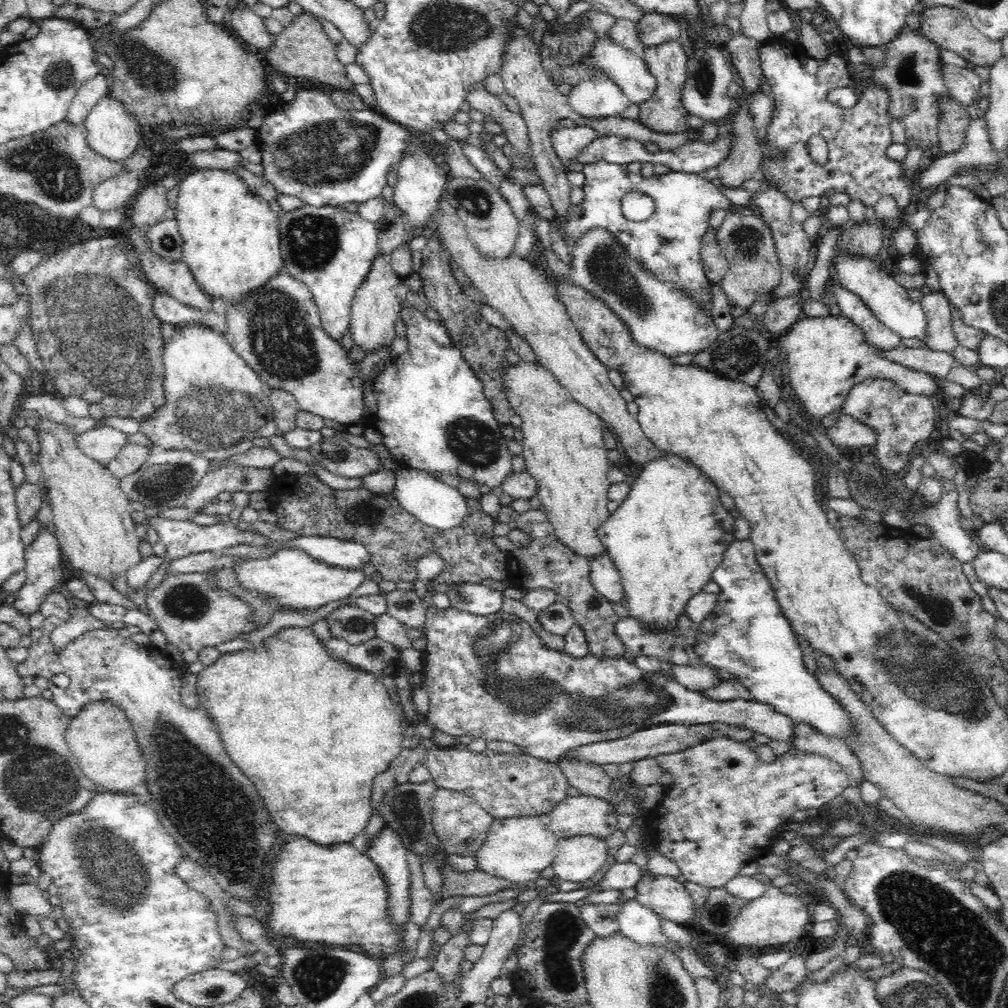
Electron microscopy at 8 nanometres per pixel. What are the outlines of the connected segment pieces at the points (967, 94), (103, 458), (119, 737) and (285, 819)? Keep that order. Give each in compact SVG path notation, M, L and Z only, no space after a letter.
M942 63L941 71L944 85L958 104L968 106L979 101L982 80L972 69Z
M105 425L81 433L79 439L79 448L89 458L107 464L122 452L126 444L130 444L128 436L113 427Z
M106 701L87 705L82 712L71 718L66 728L65 741L78 761L84 776L101 790L111 793L127 793L134 786L146 783L146 764L135 740L134 729L126 714L118 706Z
M283 628L275 635L264 639L260 646L252 647L247 644L244 650L233 653L228 653L228 650L223 651L214 663L205 666L197 674L197 689L199 709L203 709L214 721L230 758L256 784L268 812L272 814L274 824L280 830L284 830L286 834L294 834L294 836L308 836L308 840L314 840L316 844L322 844L322 846L328 846L328 844L350 842L358 832L365 829L372 814L371 794L374 777L384 772L401 753L403 748L400 742L402 742L405 735L400 727L400 724L405 720L404 714L392 702L389 690L386 689L379 677L352 667L346 661L336 659L330 653L330 650L324 647L324 643L316 637L311 628Z

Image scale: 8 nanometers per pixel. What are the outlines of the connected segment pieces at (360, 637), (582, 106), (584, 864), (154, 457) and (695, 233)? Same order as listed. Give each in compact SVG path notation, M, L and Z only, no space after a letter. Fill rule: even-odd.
M341 605L326 619L332 637L357 645L376 637L376 617L356 605Z
M598 69L576 84L568 99L578 116L591 120L617 117L631 104L622 90Z
M598 837L558 839L551 866L555 876L561 879L586 882L604 866L607 854L606 841L598 840Z
M154 447L148 460L134 474L120 479L121 490L130 501L143 503L146 508L172 509L182 507L192 490L211 470L211 461L190 450L167 450Z
M596 159L586 166L582 174L585 176L582 186L584 199L578 205L569 206L569 224L563 227L558 218L553 220L567 246L574 246L587 231L606 228L606 231L613 232L624 243L625 250L633 258L640 259L656 277L676 281L682 289L689 289L710 311L714 295L708 289L711 280L706 276L700 258L702 238L711 228L708 223L710 213L718 208L726 212L737 211L738 214L757 214L756 210L749 208L747 204L732 203L716 185L694 173L669 171L647 178L640 173L630 172L626 165ZM632 191L642 192L654 199L655 208L650 219L632 222L622 214L622 197Z

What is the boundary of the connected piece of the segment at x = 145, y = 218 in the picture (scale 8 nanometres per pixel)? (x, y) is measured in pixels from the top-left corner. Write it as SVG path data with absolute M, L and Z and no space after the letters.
M154 184L136 194L133 214L133 227L139 230L149 230L155 224L162 222L164 212L168 210L167 190L160 184Z

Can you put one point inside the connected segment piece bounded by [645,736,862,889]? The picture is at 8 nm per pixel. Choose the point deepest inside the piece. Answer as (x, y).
(725, 807)

